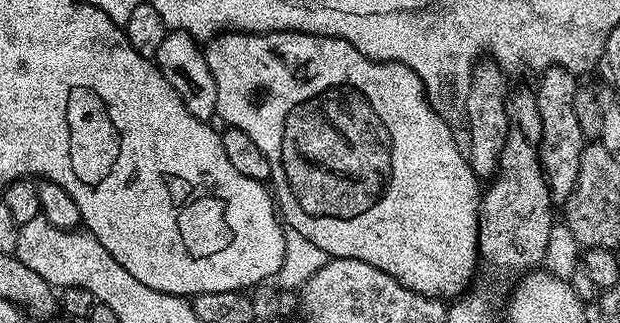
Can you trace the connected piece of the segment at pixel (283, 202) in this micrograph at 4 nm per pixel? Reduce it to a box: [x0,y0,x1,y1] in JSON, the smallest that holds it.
[205,30,481,300]

